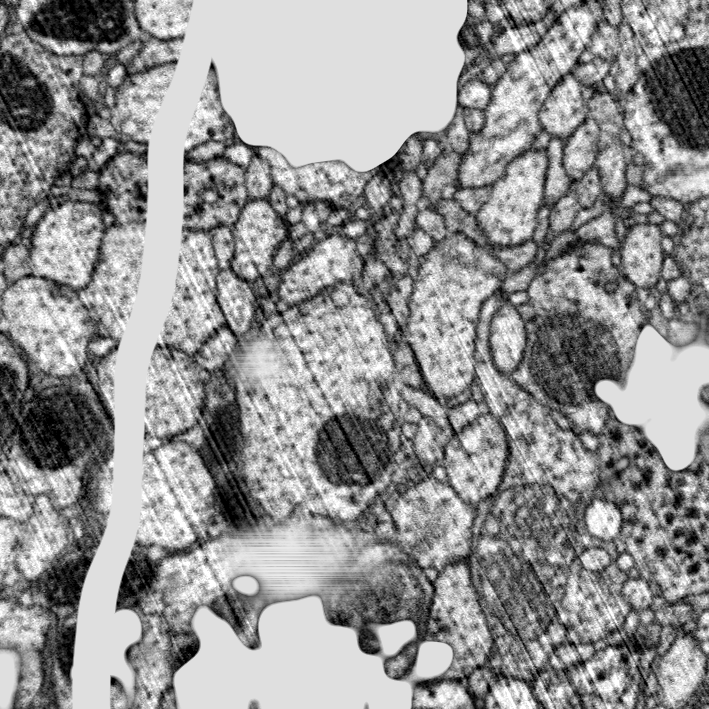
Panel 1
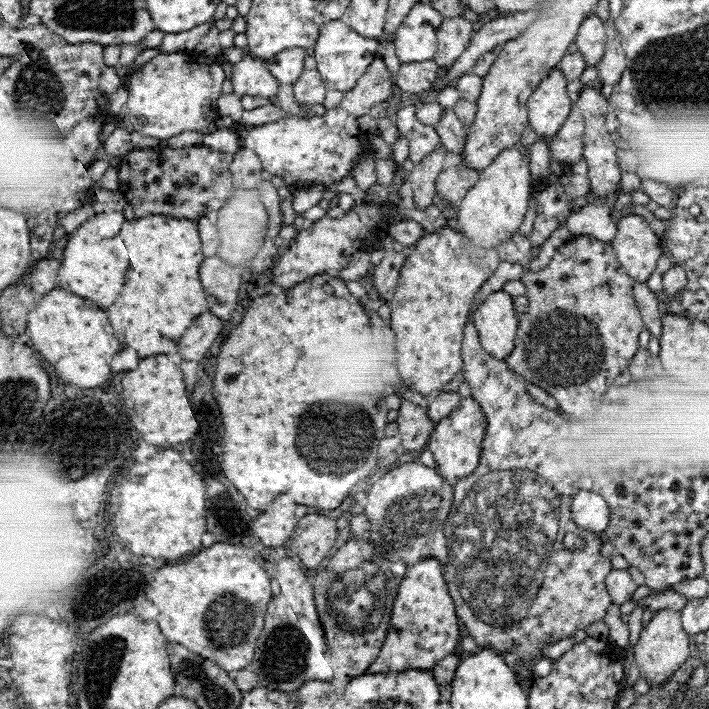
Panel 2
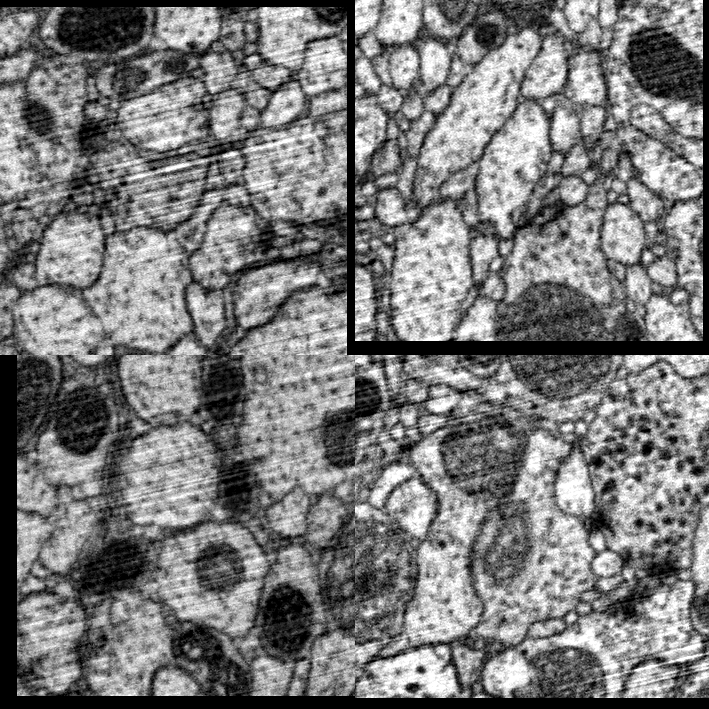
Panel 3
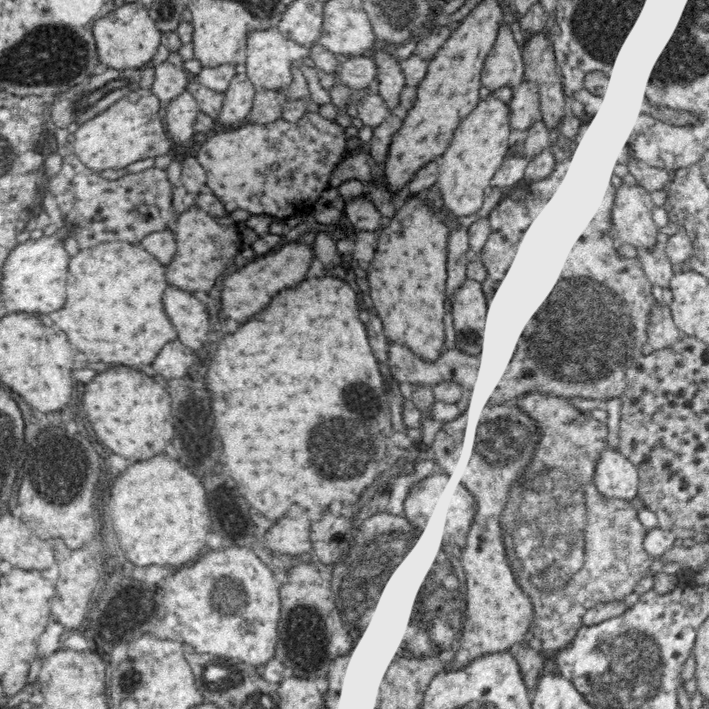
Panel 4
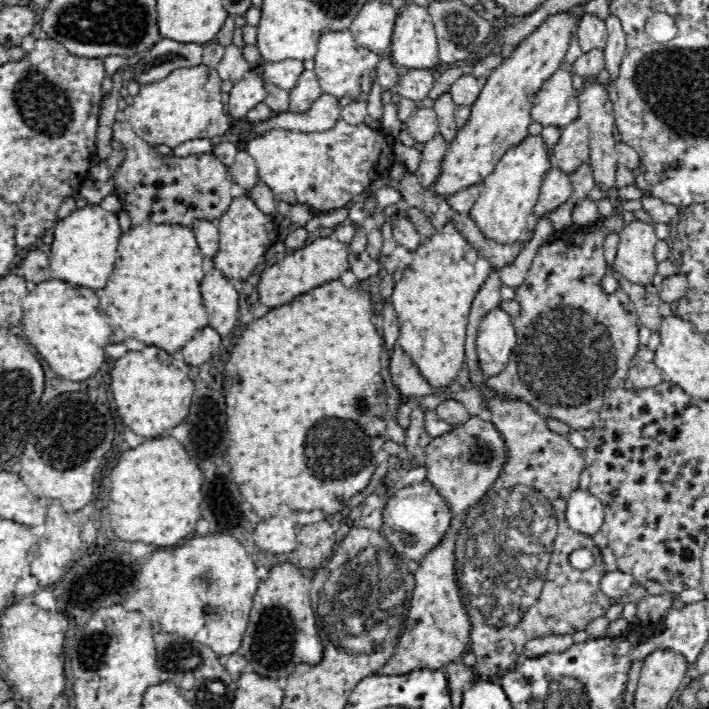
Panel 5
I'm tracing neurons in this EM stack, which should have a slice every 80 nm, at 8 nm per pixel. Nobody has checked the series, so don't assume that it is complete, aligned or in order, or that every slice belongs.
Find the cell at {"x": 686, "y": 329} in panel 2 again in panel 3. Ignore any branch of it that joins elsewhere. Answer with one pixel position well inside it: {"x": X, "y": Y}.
{"x": 671, "y": 335}

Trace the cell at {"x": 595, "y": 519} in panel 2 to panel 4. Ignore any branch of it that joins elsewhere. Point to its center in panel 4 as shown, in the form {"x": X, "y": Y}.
{"x": 616, "y": 477}

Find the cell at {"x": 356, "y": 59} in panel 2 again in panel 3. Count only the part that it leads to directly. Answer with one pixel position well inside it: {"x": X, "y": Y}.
{"x": 326, "y": 67}

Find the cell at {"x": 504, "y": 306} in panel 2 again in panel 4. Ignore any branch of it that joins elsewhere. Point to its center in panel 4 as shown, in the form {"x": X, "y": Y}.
{"x": 469, "y": 309}

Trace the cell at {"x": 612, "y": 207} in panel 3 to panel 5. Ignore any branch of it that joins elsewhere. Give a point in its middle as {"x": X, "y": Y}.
{"x": 635, "y": 260}

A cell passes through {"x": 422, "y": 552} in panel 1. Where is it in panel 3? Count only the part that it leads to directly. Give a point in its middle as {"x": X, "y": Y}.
{"x": 412, "y": 504}

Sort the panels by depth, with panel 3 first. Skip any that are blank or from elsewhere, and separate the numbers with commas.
3, 4, 5, 1, 2

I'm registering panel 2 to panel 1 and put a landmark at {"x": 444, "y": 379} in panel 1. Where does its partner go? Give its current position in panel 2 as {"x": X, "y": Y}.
{"x": 428, "y": 366}

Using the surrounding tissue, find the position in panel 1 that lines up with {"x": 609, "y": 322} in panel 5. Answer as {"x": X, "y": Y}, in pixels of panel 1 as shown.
{"x": 613, "y": 323}

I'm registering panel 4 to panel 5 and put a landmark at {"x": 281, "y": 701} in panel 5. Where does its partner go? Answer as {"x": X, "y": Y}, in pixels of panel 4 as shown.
{"x": 324, "y": 702}

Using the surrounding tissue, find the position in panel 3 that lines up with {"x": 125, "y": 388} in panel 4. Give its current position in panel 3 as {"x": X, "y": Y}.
{"x": 165, "y": 355}

